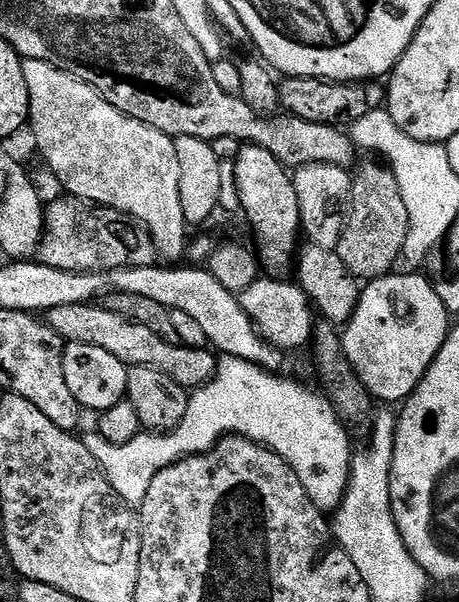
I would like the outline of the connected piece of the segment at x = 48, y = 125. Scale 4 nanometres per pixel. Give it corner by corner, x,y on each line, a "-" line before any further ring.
23,60
22,70
24,71
24,83
26,84
26,94
30,97
30,120
28,122
29,132
34,132
34,141
38,144
38,149
42,152
44,160
50,164
52,172
58,176
58,181
63,185
65,192
72,197
78,197
82,201
89,201
95,207
104,209
115,209
117,213
122,213
125,217
133,219
144,230
147,237
154,244
155,254
159,258
162,257
163,262
174,263
178,256
188,247
188,236
186,237
186,229
188,222
184,219
184,213
180,207
180,189
178,183
178,160
176,159
176,149
174,147
174,138
166,133
156,131
152,127
148,127
144,123
140,123
136,119
132,119
128,115
124,115
116,107
112,107
94,90
91,85
84,83
80,79
76,79
72,75
68,75
63,69
57,69
55,65
49,65
43,61
27,61

